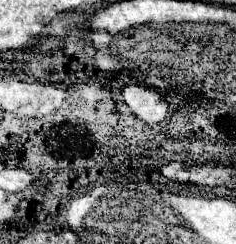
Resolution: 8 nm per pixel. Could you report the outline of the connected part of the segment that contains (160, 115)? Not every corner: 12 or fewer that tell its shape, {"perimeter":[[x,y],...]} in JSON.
{"perimeter":[[147,86],[123,88],[123,102],[147,124],[165,118],[167,100]]}

